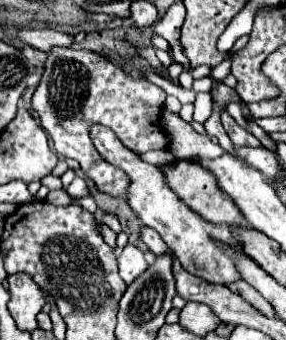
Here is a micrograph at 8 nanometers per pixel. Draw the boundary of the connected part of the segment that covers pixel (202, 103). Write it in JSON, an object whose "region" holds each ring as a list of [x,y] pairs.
{"region":[[[210,93],[198,94],[194,103],[193,120],[203,124],[211,115],[212,98]]]}

